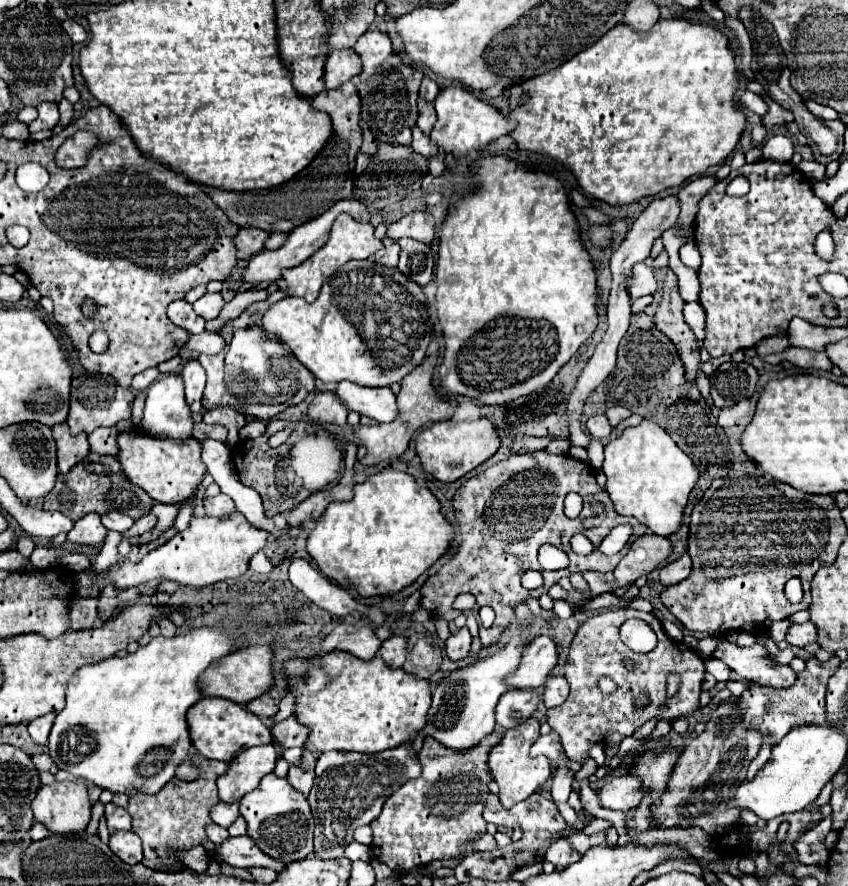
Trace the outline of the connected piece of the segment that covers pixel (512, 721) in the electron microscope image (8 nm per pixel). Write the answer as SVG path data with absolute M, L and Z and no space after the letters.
M509 690L505 696L501 696L497 704L497 724L503 730L517 728L521 722L531 718L531 714L537 710L539 696L535 690Z

